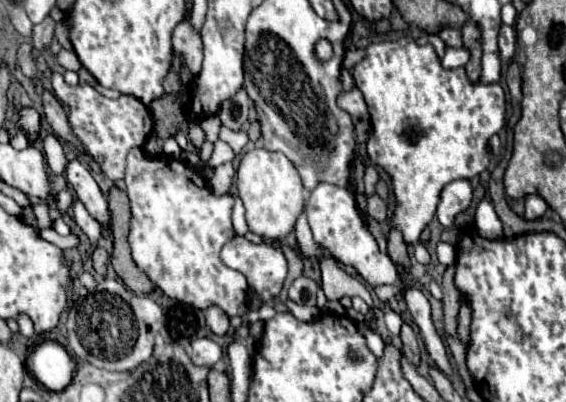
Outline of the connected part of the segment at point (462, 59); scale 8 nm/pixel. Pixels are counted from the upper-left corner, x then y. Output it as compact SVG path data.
M461 47L461 49L447 49L443 59L441 59L441 65L445 69L457 69L461 65L465 65L469 61L469 53Z

